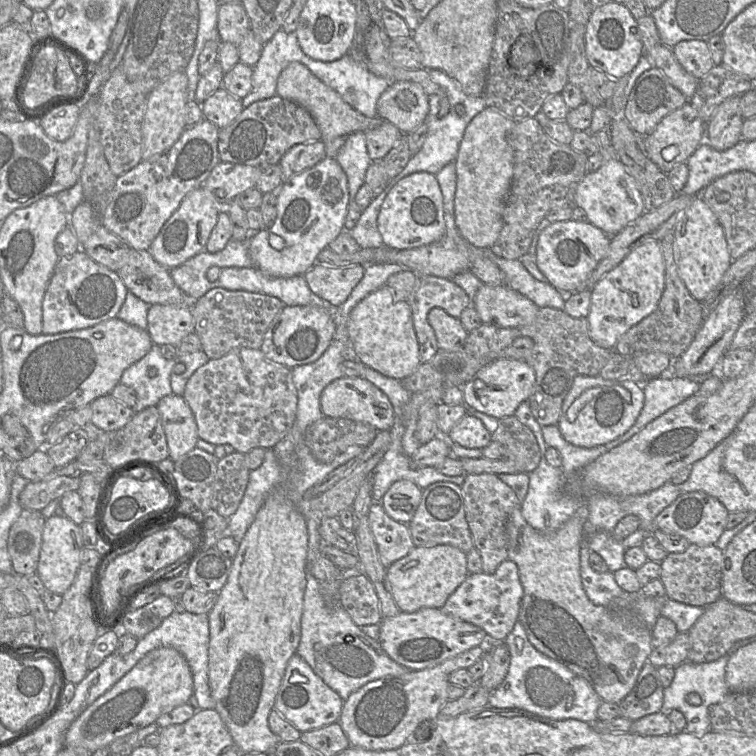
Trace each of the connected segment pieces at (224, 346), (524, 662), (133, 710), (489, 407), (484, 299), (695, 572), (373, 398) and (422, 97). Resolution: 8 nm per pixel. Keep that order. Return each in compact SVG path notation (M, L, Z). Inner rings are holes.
M213 288L192 307L195 333L209 359L217 359L234 349L260 349L264 335L285 304L276 297L244 290Z
M519 621L504 642L510 652L510 666L503 682L489 696L490 707L520 709L553 720L577 719L590 724L598 721L597 710L602 699L590 683L537 651Z
M171 647L156 648L71 723L64 747L83 747L94 752L109 746L115 739L155 723L161 714L188 703L192 695L193 677L183 655Z
M499 358L481 368L475 376L465 385L460 386L463 391L463 404L481 413L501 419L514 415L516 409L523 401L528 400L535 385L535 372L524 360L512 358Z
M483 284L472 305L483 324L497 327L521 327L531 324L540 309L530 299L506 286Z
M690 544L680 553L668 553L660 562L660 580L666 590L666 597L694 606L706 607L722 597L722 574L725 565L723 550L714 544L700 546Z
M344 376L329 383L321 393L320 406L326 417L347 418L368 423L378 431L389 431L394 424L395 413L388 396L362 377Z
M396 81L377 101L377 117L395 125L404 134L414 132L429 113L429 97L417 83Z

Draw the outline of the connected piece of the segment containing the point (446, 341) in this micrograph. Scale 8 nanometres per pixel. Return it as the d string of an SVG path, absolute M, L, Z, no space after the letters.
M433 308L428 314L428 322L434 330L440 350L463 348L469 332L462 326L459 318L450 316L441 308Z

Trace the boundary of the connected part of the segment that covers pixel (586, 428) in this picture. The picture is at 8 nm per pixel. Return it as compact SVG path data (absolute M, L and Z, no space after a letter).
M577 376L564 399L557 426L570 444L592 448L606 444L627 432L644 405L642 384L630 378L606 380L598 376Z

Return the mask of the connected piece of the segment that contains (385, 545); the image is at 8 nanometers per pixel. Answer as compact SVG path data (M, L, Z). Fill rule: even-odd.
M382 501L371 504L368 517L383 566L389 567L413 549L409 526L392 519L386 513Z

